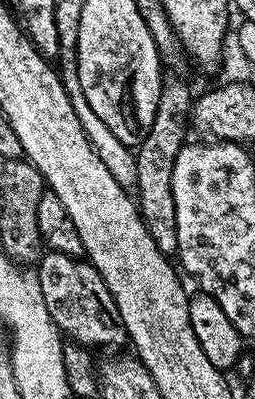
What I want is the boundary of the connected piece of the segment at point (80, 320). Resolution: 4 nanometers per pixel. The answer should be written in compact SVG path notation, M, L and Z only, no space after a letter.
M49 250L42 253L36 263L35 277L43 292L47 312L66 339L86 348L126 345L127 335L121 323L119 308L115 308L115 300L107 284L103 284L103 276L99 276L88 260Z

